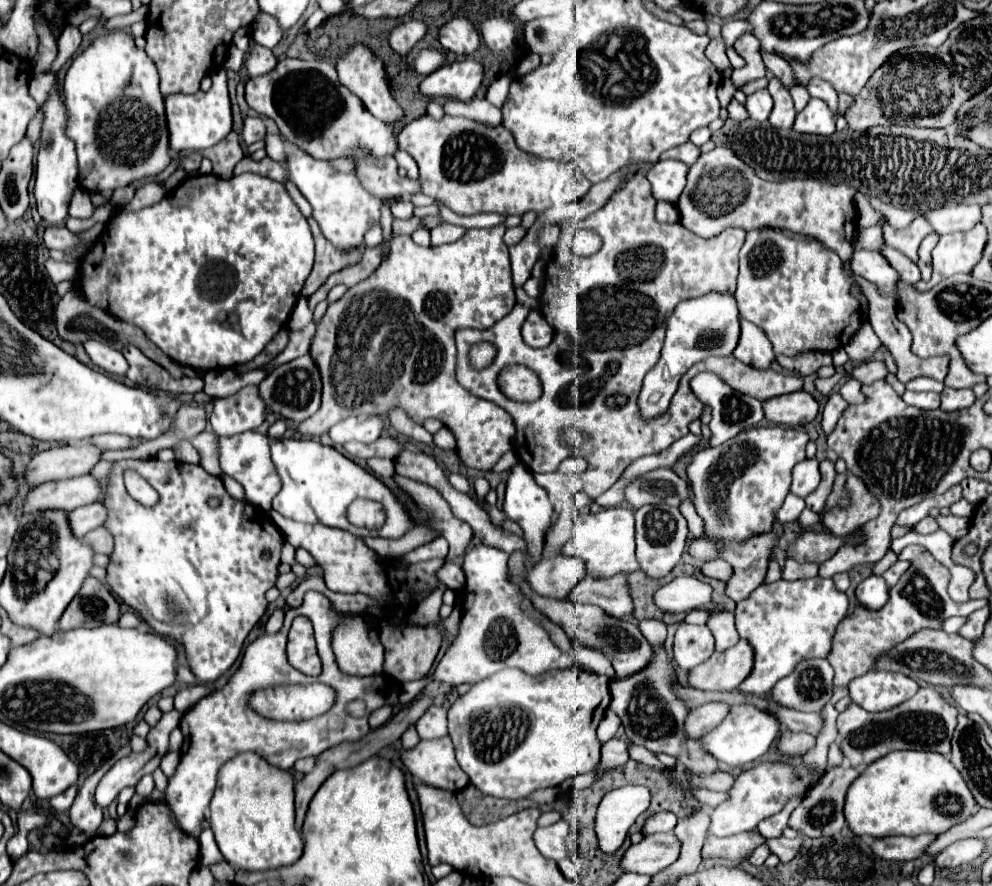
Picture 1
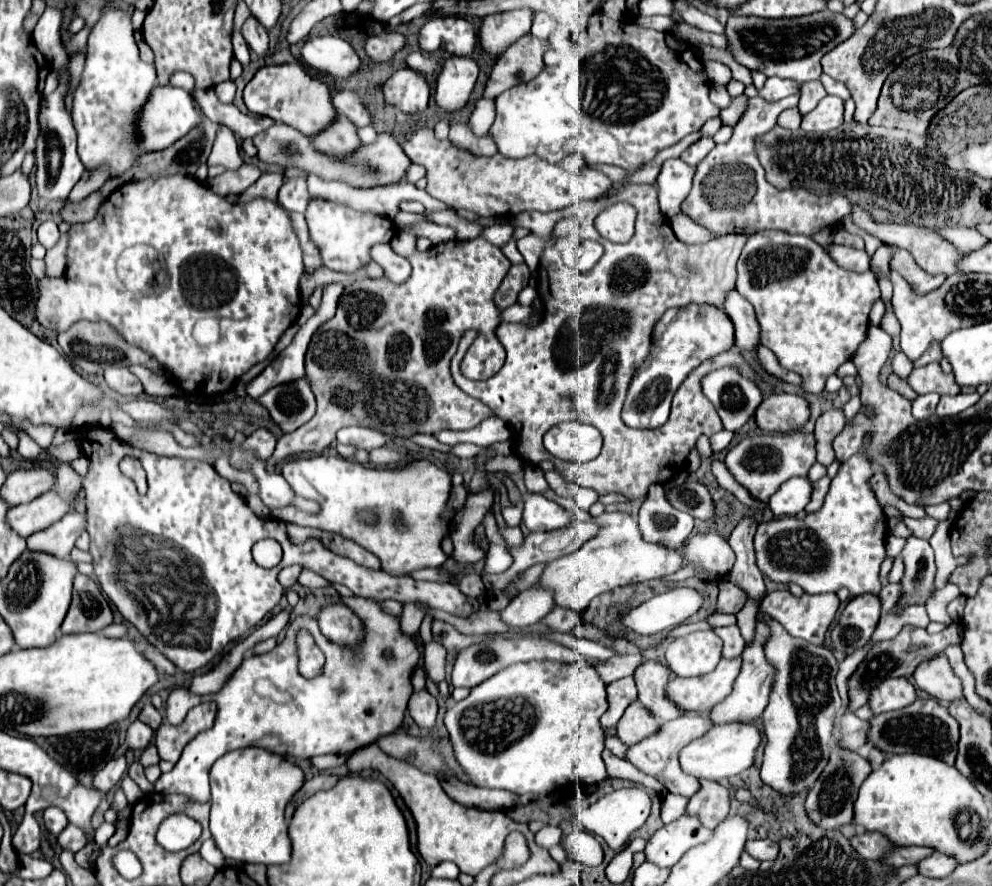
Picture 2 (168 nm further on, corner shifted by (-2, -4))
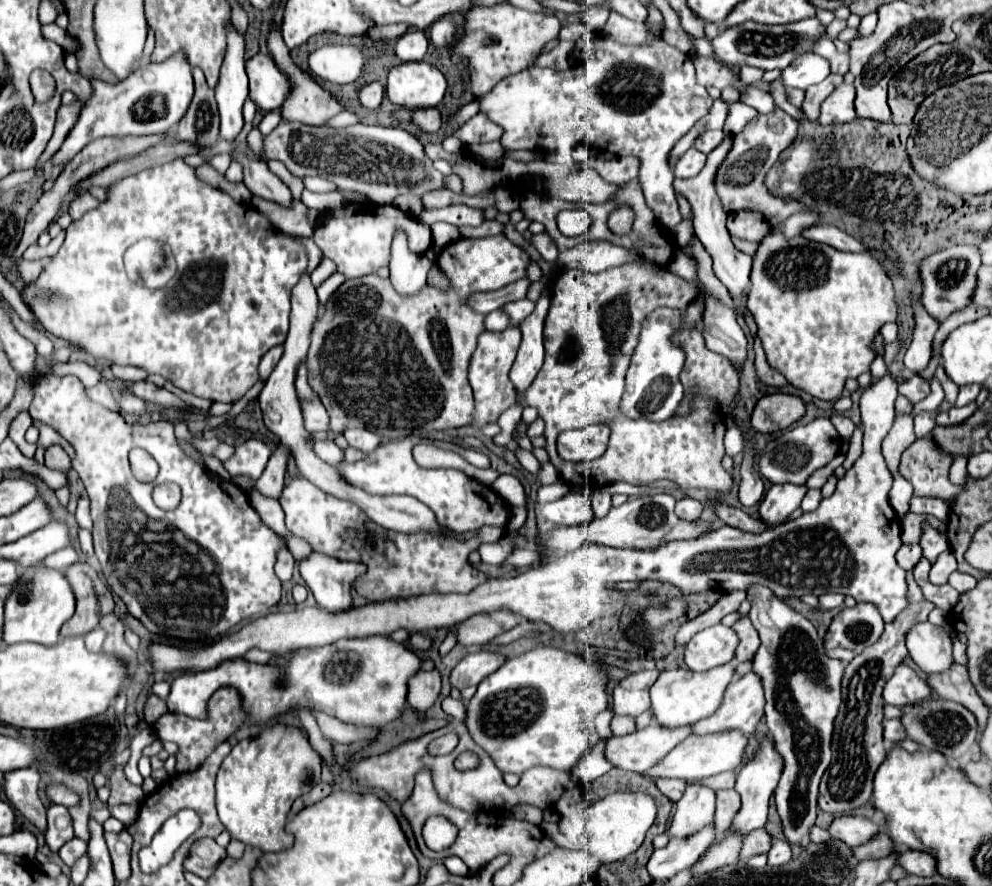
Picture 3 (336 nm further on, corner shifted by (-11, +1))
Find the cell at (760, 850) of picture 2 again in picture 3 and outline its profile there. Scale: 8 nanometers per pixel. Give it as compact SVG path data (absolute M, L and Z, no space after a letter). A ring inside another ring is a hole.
M755 829L743 837L743 847L739 859L749 859L759 853L767 853L771 849L771 835L765 829Z

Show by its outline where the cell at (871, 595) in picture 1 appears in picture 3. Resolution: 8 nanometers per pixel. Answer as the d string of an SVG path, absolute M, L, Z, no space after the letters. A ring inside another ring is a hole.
M857 603L851 609L839 611L827 633L825 651L833 659L849 663L865 647L873 645L883 633L883 617L879 609L871 603Z

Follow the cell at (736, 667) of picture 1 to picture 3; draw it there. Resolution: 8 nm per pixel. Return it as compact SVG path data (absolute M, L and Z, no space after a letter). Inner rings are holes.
M733 663L709 669L705 673L689 671L687 666L680 669L679 664L675 671L663 671L651 687L651 713L655 723L661 727L685 727L695 725L699 719L705 719L707 715L713 715L723 701L723 693L733 673Z

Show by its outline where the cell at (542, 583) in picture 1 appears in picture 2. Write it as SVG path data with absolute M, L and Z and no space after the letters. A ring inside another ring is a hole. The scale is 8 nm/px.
M532 586L520 592L500 614L510 626L530 626L540 622L554 608L554 592L542 586Z

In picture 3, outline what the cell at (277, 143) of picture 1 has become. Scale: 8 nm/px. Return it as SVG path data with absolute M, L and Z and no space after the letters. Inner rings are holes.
M303 191L303 197L301 201L307 205L307 207L313 207L313 209L319 209L321 213L327 213L327 211L335 211L339 207L345 205L345 199L341 193L313 193L313 191Z

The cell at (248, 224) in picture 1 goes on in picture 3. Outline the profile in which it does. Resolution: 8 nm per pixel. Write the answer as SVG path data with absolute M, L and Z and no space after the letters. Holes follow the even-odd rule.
M175 159L175 161L163 163L161 167L145 169L137 175L125 177L125 179L109 185L107 199L103 203L99 203L95 209L91 209L89 213L85 213L79 221L73 221L67 227L67 237L65 237L59 253L55 257L51 257L51 261L43 267L43 271L39 273L39 277L35 281L31 281L31 283L27 283L27 287L23 287L21 299L31 309L35 319L45 327L45 331L49 331L51 335L55 335L59 339L69 341L73 347L81 349L91 359L103 359L103 361L109 361L111 365L135 365L135 367L145 369L147 373L159 373L161 377L171 381L175 387L179 387L191 395L197 395L201 399L235 403L257 383L257 379L259 379L257 367L259 367L261 357L271 347L281 345L285 341L287 329L289 329L289 313L291 313L291 289L299 281L303 269L307 269L307 255L305 255L305 249L301 243L297 243L295 239L291 239L289 235L285 235L281 231L273 231L273 225L269 223L269 219L263 213L255 211L249 205L235 203L225 191L215 189L215 187L199 181L195 177L193 167L183 163L183 159ZM143 237L165 241L171 247L173 257L177 261L177 275L161 289L137 287L125 273L123 253Z

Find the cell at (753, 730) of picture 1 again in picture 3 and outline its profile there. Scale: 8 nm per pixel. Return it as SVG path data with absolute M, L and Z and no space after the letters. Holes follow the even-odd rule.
M723 731L715 735L705 735L705 737L691 735L683 743L679 743L675 749L671 749L669 755L661 759L659 765L655 765L651 771L645 771L645 777L649 777L651 781L655 779L699 781L723 771L733 771L741 765L745 745L747 745L747 735L743 735L741 731Z

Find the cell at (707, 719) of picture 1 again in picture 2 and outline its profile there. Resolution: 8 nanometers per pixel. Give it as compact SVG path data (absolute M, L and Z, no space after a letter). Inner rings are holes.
M684 714L684 716L680 716L680 718L672 720L672 722L666 722L666 724L664 724L656 734L652 734L650 738L644 738L642 742L630 746L630 748L628 748L628 754L626 754L626 760L632 762L636 768L644 770L646 774L658 778L658 780L666 786L668 792L672 792L672 794L682 794L682 796L690 798L692 794L698 792L698 778L682 774L680 764L678 764L678 754L680 754L680 750L682 750L688 742L696 740L698 736L704 736L712 726L714 726L714 724L712 724L712 720L710 720L706 714L694 714L694 716L692 716L692 714Z

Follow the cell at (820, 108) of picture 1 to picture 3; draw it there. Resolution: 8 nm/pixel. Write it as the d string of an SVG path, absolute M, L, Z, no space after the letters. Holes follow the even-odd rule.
M839 85L821 105L821 125L835 125L835 123L847 123L853 121L855 115L855 87L853 85Z

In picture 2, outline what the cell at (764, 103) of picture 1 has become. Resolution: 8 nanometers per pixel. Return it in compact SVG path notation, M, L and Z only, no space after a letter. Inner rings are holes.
M768 78L766 84L758 90L758 96L762 100L782 100L790 94L794 94L800 88L796 80L782 80L782 78Z

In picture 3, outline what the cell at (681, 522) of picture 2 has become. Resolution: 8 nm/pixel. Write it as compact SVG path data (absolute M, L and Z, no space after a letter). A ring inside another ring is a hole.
M683 497L677 501L675 505L675 513L685 519L685 521L695 521L701 517L701 511L703 511L703 505L691 497Z

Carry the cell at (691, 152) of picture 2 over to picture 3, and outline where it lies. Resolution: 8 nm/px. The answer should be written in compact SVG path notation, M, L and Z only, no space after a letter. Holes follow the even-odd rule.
M705 131L695 139L695 149L703 151L703 153L711 153L717 145L721 145L721 141L725 139L723 131Z

